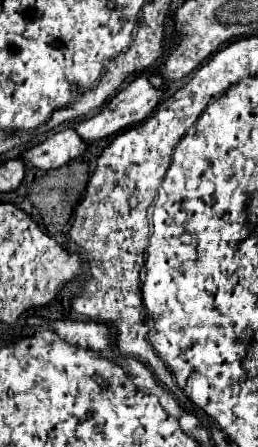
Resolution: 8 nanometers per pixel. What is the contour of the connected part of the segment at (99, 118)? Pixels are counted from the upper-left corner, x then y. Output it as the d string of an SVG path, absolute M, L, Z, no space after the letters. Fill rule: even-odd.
M141 73L141 75L139 75L135 81L131 81L125 89L121 89L97 115L93 115L93 117L89 117L89 119L83 119L83 121L75 127L75 131L77 131L77 135L79 135L83 141L87 141L87 143L91 143L91 141L95 141L95 139L109 137L109 135L117 133L117 131L121 131L121 129L125 129L125 127L129 127L129 125L141 123L141 119L147 119L147 117L151 115L151 111L155 109L155 105L159 103L161 95L163 95L163 87L161 87L161 89L155 89L155 87L149 83L147 75Z

